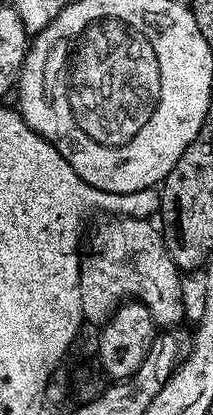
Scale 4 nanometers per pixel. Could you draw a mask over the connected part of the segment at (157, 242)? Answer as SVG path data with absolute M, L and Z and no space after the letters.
M117 216L103 218L91 232L91 241L86 241L85 251L79 261L79 289L84 321L91 320L96 326L106 324L108 318L118 310L125 298L134 298L146 306L149 314L159 326L179 326L183 321L183 284L179 281L181 269L175 265L163 240L162 231L155 228L147 218Z

